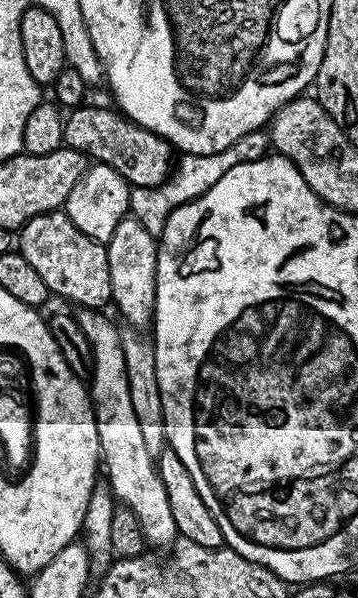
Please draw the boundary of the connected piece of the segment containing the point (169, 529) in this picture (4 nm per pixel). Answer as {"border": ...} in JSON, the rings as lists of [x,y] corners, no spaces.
{"border":[[[80,309],[74,316],[92,350],[90,398],[98,425],[102,471],[105,476],[108,474],[107,485],[117,504],[128,507],[130,513],[138,517],[145,544],[171,548],[178,538],[178,532],[174,516],[170,513],[166,485],[162,485],[162,477],[156,471],[154,456],[146,450],[138,416],[134,414],[134,405],[130,402],[130,381],[126,381],[126,353],[122,353],[122,333],[99,310]]]}

